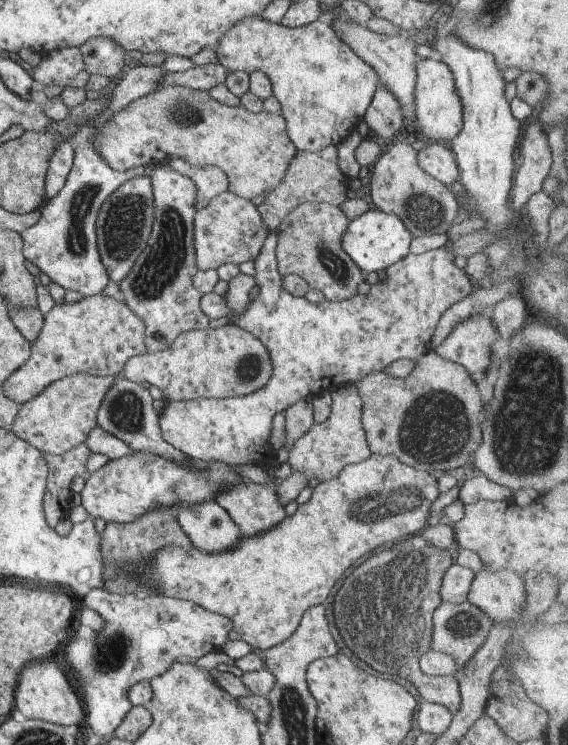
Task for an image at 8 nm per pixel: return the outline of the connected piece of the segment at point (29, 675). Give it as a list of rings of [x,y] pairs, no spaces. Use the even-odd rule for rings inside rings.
[[[54,660],[31,663],[22,669],[22,674],[18,678],[14,708],[24,716],[24,719],[45,721],[62,727],[72,725],[82,727],[85,719],[84,707],[70,681]]]

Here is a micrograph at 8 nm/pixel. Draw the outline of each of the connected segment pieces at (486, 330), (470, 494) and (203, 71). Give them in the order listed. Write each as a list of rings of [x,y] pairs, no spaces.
[[[492,312],[479,313],[461,321],[450,332],[450,335],[435,349],[441,358],[461,365],[477,384],[486,377],[493,362],[494,346],[501,339],[498,328],[490,316]]]
[[[476,476],[460,485],[459,500],[466,506],[481,501],[509,502],[512,492],[491,482],[486,476]]]
[[[222,64],[216,66],[194,67],[185,72],[166,73],[159,82],[156,89],[168,87],[169,85],[183,84],[188,89],[208,91],[217,84],[224,83],[228,72]]]

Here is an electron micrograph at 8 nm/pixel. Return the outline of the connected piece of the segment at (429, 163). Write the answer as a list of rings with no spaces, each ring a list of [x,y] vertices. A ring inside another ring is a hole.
[[[429,141],[430,146],[418,152],[419,166],[430,176],[446,186],[460,178],[455,155],[448,144]]]

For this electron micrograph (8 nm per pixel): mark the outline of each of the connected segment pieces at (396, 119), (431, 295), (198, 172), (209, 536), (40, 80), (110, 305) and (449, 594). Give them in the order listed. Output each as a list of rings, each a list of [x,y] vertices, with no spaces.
[[[379,82],[377,92],[375,93],[374,99],[371,101],[368,111],[363,117],[365,124],[368,126],[369,132],[373,135],[369,138],[392,138],[398,132],[406,128],[406,122],[404,122],[401,107],[396,101],[396,98],[392,93],[388,92],[382,84]]]
[[[270,232],[264,240],[262,249],[255,259],[255,282],[260,287],[244,315],[230,319],[232,324],[258,338],[271,357],[273,372],[266,385],[254,393],[242,397],[225,397],[224,399],[191,399],[188,401],[170,401],[166,403],[159,416],[159,426],[164,441],[180,450],[190,459],[204,463],[216,462],[226,465],[244,465],[262,459],[270,462],[272,448],[270,438],[273,434],[273,419],[284,413],[290,406],[306,398],[312,398],[322,391],[331,393],[345,385],[356,385],[367,375],[380,373],[392,362],[400,359],[418,361],[429,349],[442,314],[456,302],[462,301],[473,292],[475,285],[464,270],[456,267],[454,258],[443,247],[430,250],[424,254],[409,254],[402,261],[385,271],[385,277],[372,285],[369,294],[358,295],[337,302],[328,301],[315,304],[305,297],[294,297],[282,289],[283,280],[277,270],[275,249],[277,232]]]
[[[175,157],[167,164],[194,182],[197,189],[197,210],[205,208],[216,196],[229,191],[229,179],[215,165],[198,167],[190,165],[185,159],[179,157]]]
[[[215,501],[172,508],[191,545],[206,553],[220,553],[235,548],[242,534],[228,512]]]
[[[70,47],[43,54],[40,64],[32,70],[32,77],[38,87],[54,84],[66,88],[82,70],[85,69],[81,51],[78,47]]]
[[[104,293],[74,304],[54,306],[45,316],[42,331],[31,342],[29,360],[4,383],[4,395],[18,406],[39,396],[54,382],[74,374],[118,376],[130,358],[147,354],[145,323],[120,300]]]
[[[451,565],[444,574],[440,595],[442,602],[463,604],[474,581],[476,572],[459,566]]]

